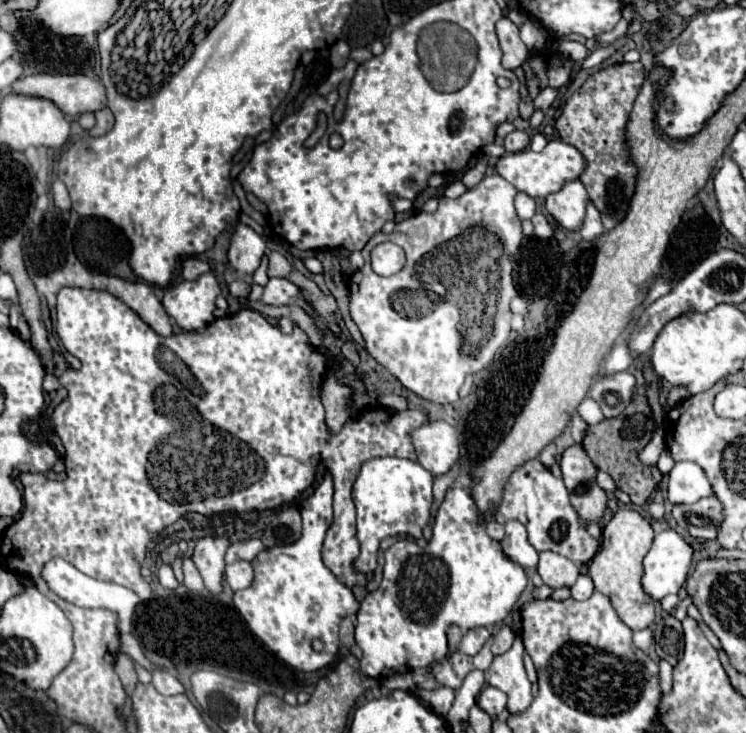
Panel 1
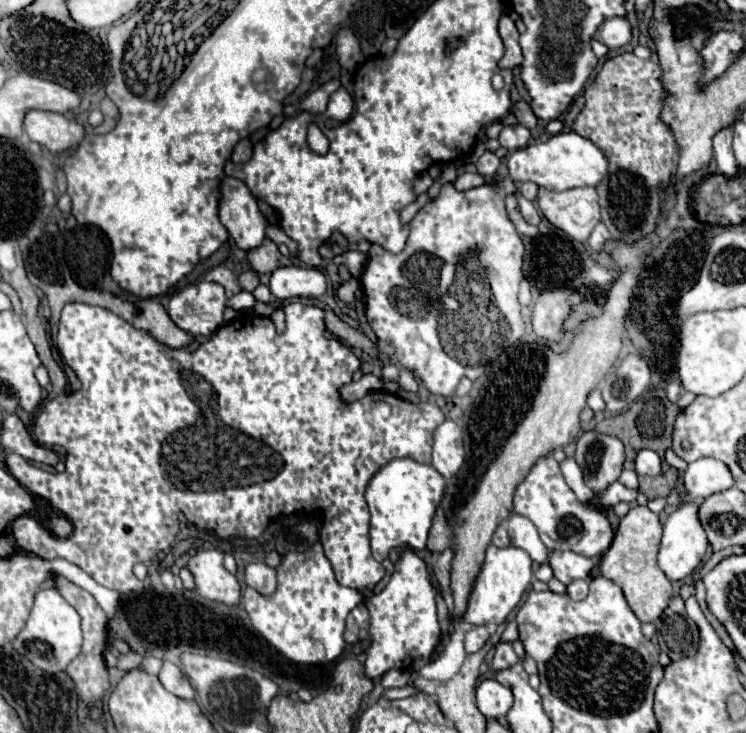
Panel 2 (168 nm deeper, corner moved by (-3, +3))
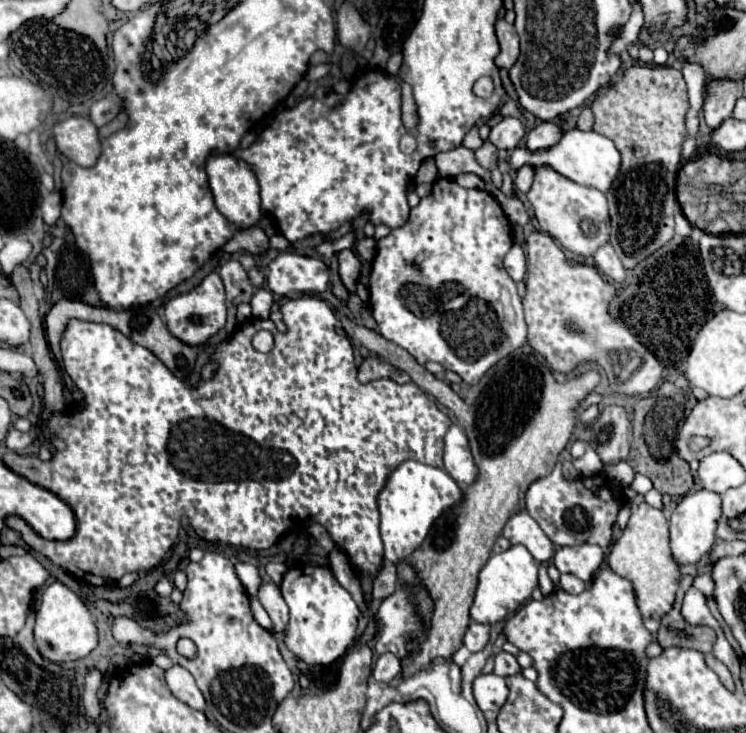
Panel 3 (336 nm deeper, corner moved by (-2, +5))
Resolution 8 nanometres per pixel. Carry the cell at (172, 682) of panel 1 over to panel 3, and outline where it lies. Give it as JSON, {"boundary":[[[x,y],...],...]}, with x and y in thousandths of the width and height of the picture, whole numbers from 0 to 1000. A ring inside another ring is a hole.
{"boundary":[[[232,909],[221,917],[221,928],[224,928],[224,936],[227,941],[232,944],[235,952],[240,952],[243,958],[248,958],[251,963],[256,963],[259,969],[267,969],[267,971],[275,971],[277,966],[277,958],[269,947],[269,941],[264,939],[259,922],[243,911],[243,909]]]}

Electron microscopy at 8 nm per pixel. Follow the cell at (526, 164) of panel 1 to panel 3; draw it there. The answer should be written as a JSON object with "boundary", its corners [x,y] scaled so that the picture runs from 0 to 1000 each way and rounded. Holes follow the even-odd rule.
{"boundary":[[[760,177],[752,188],[752,194],[747,194],[747,199],[736,202],[736,205],[723,205],[720,210],[709,210],[709,205],[704,202],[690,202],[682,213],[682,221],[685,226],[693,232],[698,229],[701,224],[709,224],[709,226],[728,226],[728,224],[736,224],[741,232],[747,232],[749,237],[760,240],[763,246],[773,248],[773,251],[782,251],[782,254],[792,254],[792,256],[800,256],[806,262],[814,262],[830,235],[830,226],[832,226],[832,210],[824,199],[822,191],[816,191],[814,186],[808,183],[800,183],[800,180],[782,180],[782,177]]]}

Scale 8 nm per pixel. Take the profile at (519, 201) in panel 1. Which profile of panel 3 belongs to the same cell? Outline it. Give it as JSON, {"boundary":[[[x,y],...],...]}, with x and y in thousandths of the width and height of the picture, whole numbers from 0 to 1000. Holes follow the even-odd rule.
{"boundary":[[[698,226],[693,232],[693,240],[690,240],[690,256],[698,259],[698,262],[706,262],[714,251],[714,226]]]}

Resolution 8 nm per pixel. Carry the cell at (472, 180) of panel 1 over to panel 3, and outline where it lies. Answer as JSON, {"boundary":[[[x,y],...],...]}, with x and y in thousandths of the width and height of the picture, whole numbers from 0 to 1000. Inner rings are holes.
{"boundary":[[[647,194],[647,199],[637,205],[637,216],[653,232],[666,229],[666,202],[658,194]]]}

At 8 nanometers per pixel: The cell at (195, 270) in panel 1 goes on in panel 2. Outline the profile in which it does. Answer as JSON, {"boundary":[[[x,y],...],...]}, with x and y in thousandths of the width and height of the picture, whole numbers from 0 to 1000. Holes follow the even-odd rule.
{"boundary":[[[287,363],[282,366],[276,374],[273,374],[273,382],[284,382],[284,385],[292,385],[303,393],[303,404],[314,404],[316,398],[322,398],[322,390],[316,385],[316,377],[303,366],[303,363]]]}

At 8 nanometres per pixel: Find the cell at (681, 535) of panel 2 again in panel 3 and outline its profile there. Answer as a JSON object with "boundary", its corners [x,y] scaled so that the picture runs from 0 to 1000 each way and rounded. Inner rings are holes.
{"boundary":[[[932,668],[921,671],[916,682],[908,688],[908,693],[899,701],[899,753],[908,764],[908,769],[934,769],[950,748],[956,748],[961,731],[961,709],[966,707],[966,674],[953,668]]]}

